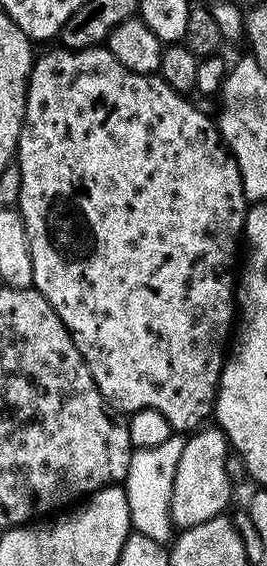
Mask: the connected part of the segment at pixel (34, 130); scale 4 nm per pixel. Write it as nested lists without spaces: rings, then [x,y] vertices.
[[[105,45],[86,47],[80,51],[58,50],[45,52],[40,59],[38,56],[31,64],[31,76],[27,79],[25,117],[23,118],[23,128],[19,134],[19,145],[17,148],[17,167],[19,163],[19,203],[17,202],[17,210],[25,223],[25,237],[29,241],[29,257],[33,257],[33,286],[35,290],[41,292],[45,297],[45,301],[49,301],[49,305],[53,305],[57,317],[61,317],[65,329],[73,337],[73,345],[77,345],[77,349],[81,353],[81,357],[85,361],[85,365],[89,369],[97,389],[103,394],[105,401],[109,401],[109,405],[113,405],[116,411],[120,413],[130,413],[141,409],[157,409],[157,413],[161,413],[166,417],[169,425],[176,432],[194,432],[196,428],[206,424],[212,418],[215,409],[215,393],[219,390],[219,375],[223,372],[225,356],[229,351],[229,340],[233,335],[233,324],[237,319],[237,268],[241,263],[239,247],[241,251],[243,221],[247,217],[247,208],[249,206],[247,194],[243,192],[239,166],[235,158],[231,156],[230,151],[228,151],[226,143],[223,142],[223,136],[219,133],[216,120],[212,116],[210,119],[205,112],[198,111],[187,100],[190,98],[186,94],[174,91],[157,73],[154,75],[142,75],[141,73],[133,73],[129,69],[125,69],[125,65],[121,65],[121,61],[117,61],[117,57],[113,57],[113,53],[109,53],[109,49]]]

